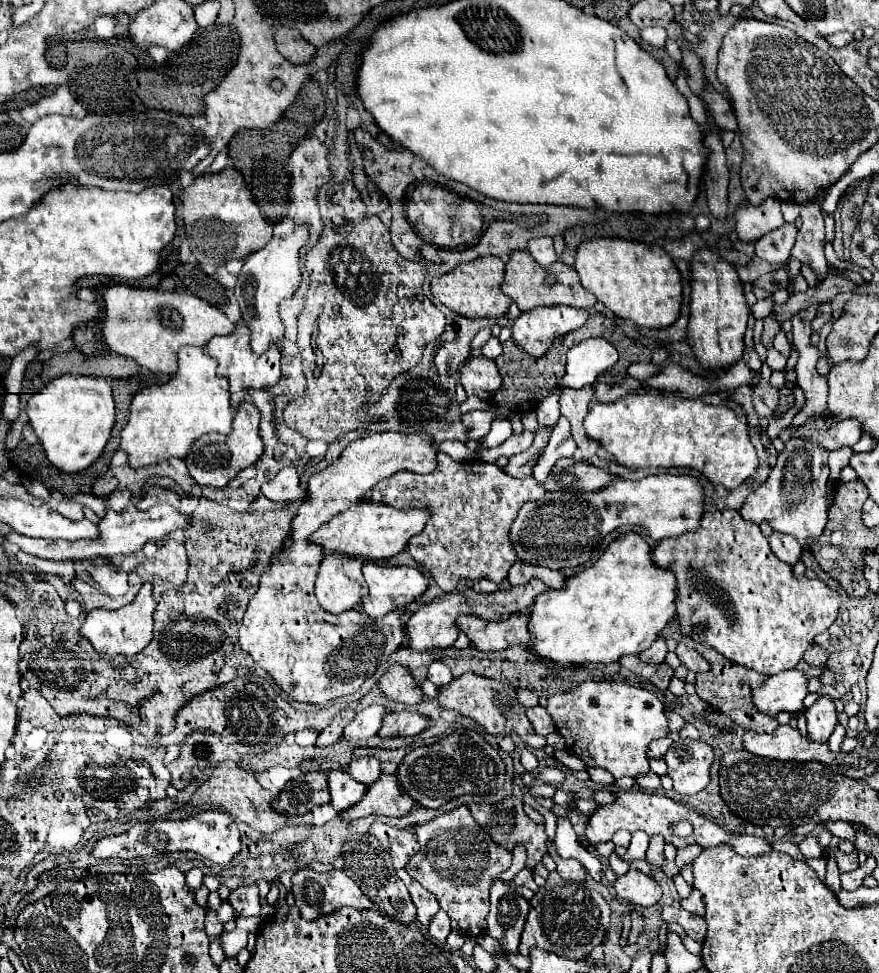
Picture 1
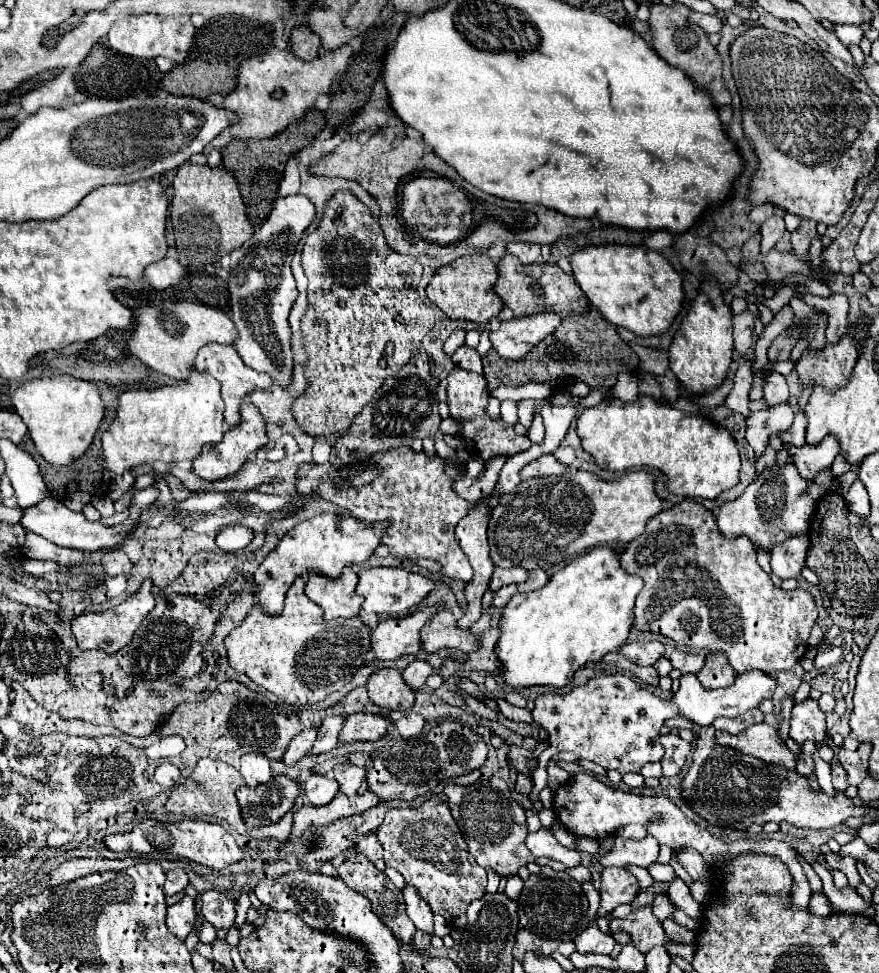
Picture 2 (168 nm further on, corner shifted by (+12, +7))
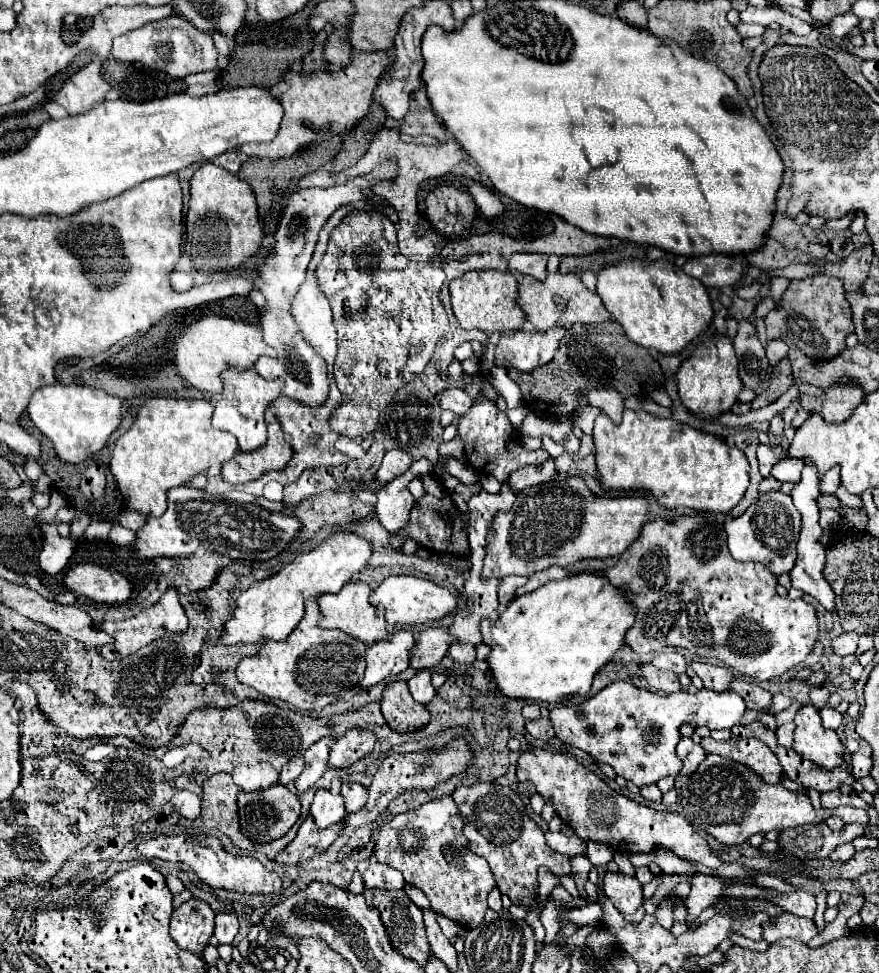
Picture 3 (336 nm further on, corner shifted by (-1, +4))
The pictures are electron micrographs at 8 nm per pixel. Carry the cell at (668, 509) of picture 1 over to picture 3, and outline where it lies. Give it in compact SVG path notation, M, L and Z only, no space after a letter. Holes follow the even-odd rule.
M560 477L548 483L540 483L534 487L526 487L518 491L518 499L512 505L508 513L500 513L494 519L494 537L488 543L488 555L484 557L482 575L502 579L506 575L524 575L530 577L538 571L544 571L552 565L568 567L580 559L588 557L614 557L622 555L628 545L632 545L640 533L642 527L650 519L650 503L646 497L604 497L592 493L584 479L580 477Z

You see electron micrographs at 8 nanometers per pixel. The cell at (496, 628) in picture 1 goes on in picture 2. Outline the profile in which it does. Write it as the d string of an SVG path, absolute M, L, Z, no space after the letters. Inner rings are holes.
M449 610L437 612L421 632L423 640L423 652L433 654L439 652L441 648L455 648L461 652L475 652L479 650L477 638L469 630L457 628L457 618Z

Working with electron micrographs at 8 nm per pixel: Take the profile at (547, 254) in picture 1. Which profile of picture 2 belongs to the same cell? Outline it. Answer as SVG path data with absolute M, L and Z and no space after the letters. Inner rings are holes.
M511 242L511 244L507 244L507 252L517 256L521 264L535 264L539 260L539 244Z

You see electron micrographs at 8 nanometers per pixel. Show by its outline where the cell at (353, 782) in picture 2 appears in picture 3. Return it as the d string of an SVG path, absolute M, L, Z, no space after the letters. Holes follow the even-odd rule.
M344 781L340 793L344 797L344 805L346 805L348 813L356 813L360 807L364 807L364 803L368 799L368 789L354 781Z

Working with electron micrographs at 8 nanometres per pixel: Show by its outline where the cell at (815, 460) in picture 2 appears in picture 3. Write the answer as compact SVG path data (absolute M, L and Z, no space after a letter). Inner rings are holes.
M832 467L828 473L820 475L820 491L824 493L836 493L840 487L840 467Z

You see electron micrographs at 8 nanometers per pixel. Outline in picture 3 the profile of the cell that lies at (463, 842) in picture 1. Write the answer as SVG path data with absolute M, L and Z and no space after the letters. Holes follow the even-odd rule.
M450 795L428 801L414 811L392 817L392 821L380 829L380 837L376 841L374 851L378 861L388 863L390 867L402 871L406 883L418 887L428 897L434 913L456 921L464 929L474 929L482 923L484 911L488 909L486 895L490 893L492 887L496 887L496 881L492 879L488 863L484 863L484 859L480 859L476 853L470 851L468 839L464 839L464 833L462 833L462 815Z

